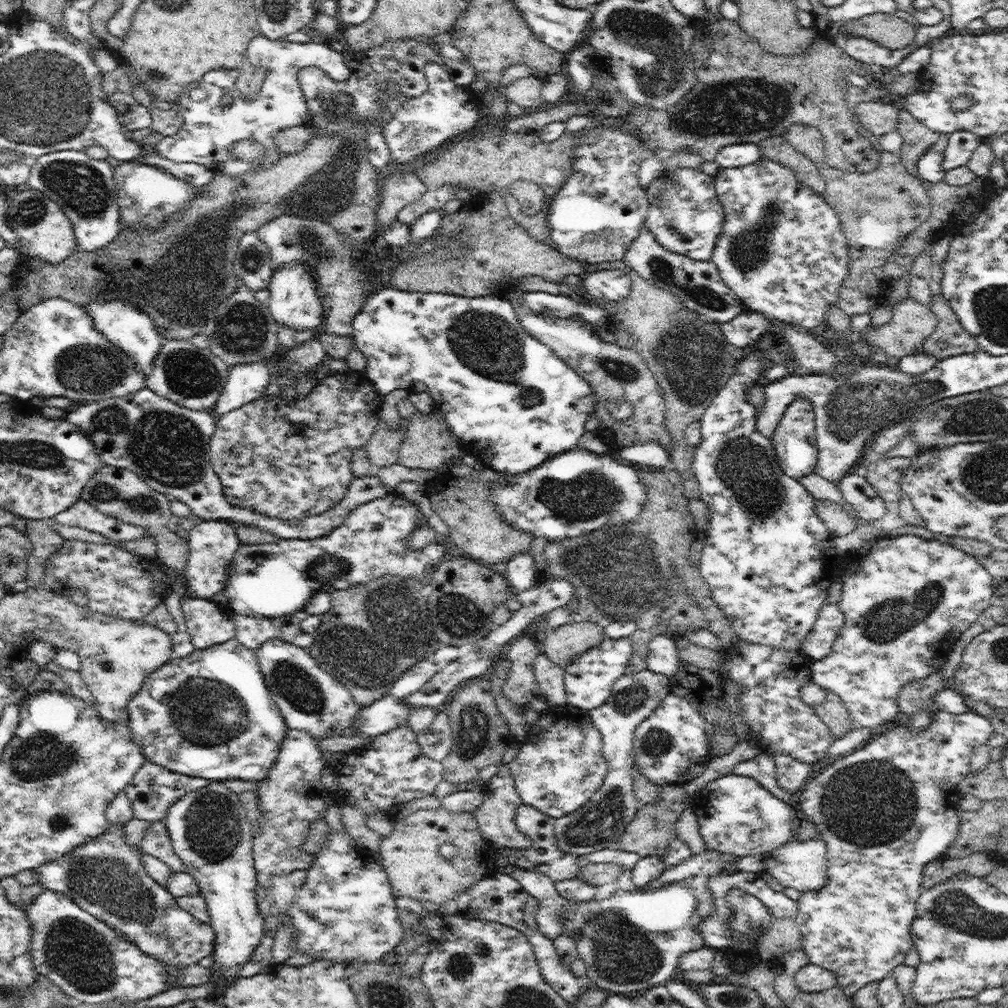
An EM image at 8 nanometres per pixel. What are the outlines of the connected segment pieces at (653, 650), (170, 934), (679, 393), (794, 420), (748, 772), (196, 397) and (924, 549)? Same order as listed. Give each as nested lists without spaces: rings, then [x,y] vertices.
[[[666,635],[654,637],[649,645],[646,669],[655,674],[664,674],[671,679],[680,668],[676,638]]]
[[[111,824],[98,838],[77,846],[58,860],[46,862],[36,868],[35,872],[39,882],[46,889],[70,895],[81,909],[99,918],[104,924],[108,924],[110,928],[138,946],[144,954],[156,958],[157,961],[182,968],[212,955],[215,949],[215,934],[211,924],[199,922],[187,910],[180,908],[175,896],[172,896],[164,885],[156,882],[144,870],[139,859],[141,854],[138,846],[130,846],[125,842],[123,825]]]
[[[624,261],[614,262],[614,266],[630,277],[630,294],[616,303],[598,301],[595,304],[607,313],[604,327],[616,336],[617,345],[636,350],[658,381],[666,407],[664,424],[672,435],[672,445],[665,448],[670,460],[664,468],[676,471],[684,479],[683,493],[687,498],[700,499],[701,492],[693,469],[695,448],[686,443],[685,430],[689,424],[699,420],[710,401],[735,373],[734,358],[726,350],[719,323],[702,320],[674,294],[652,286]]]
[[[797,398],[788,405],[782,420],[772,435],[771,442],[784,474],[796,480],[806,474],[812,474],[817,463],[818,448],[815,437],[815,412],[812,403],[807,398]]]
[[[761,752],[754,758],[741,762],[733,768],[737,775],[749,776],[756,780],[763,788],[766,788],[772,796],[780,798],[782,801],[791,804],[792,793],[780,789],[775,775],[775,760],[770,753]]]
[[[192,338],[166,339],[161,346],[154,366],[146,376],[145,384],[150,389],[190,410],[205,411],[214,406],[227,381],[228,366],[207,346],[196,346]]]
[[[900,535],[898,537],[876,538],[865,542],[861,549],[855,551],[852,558],[845,563],[842,574],[845,576],[842,582],[842,594],[837,605],[845,616],[845,625],[840,629],[831,652],[822,660],[814,661],[811,666],[811,680],[822,689],[830,690],[838,694],[842,699],[850,717],[857,726],[874,728],[878,724],[892,724],[896,721],[900,706],[897,698],[900,690],[918,680],[928,678],[930,674],[940,671],[944,662],[948,659],[953,646],[957,643],[961,634],[978,620],[978,617],[991,605],[994,585],[991,574],[982,566],[982,563],[975,556],[966,554],[948,543],[938,540],[926,540],[915,535]]]

